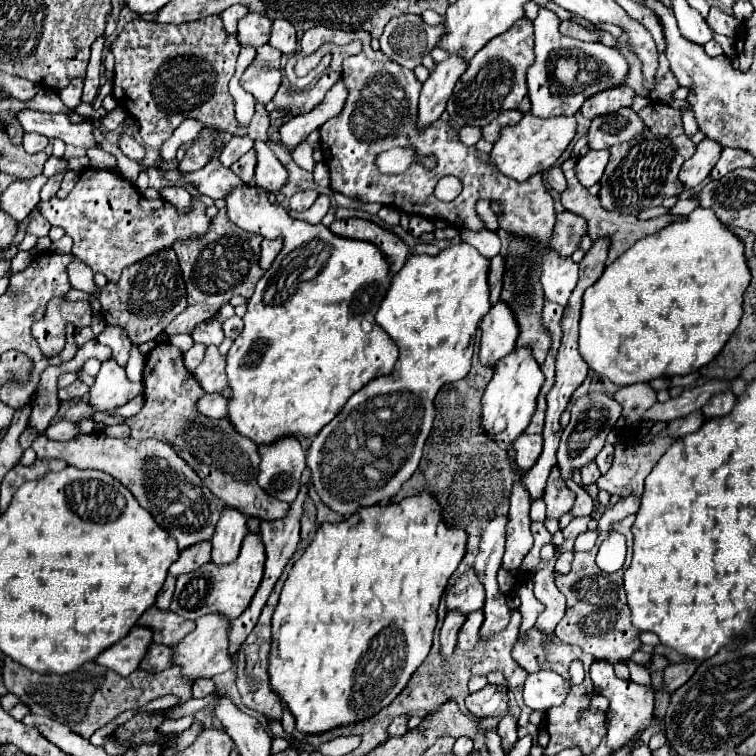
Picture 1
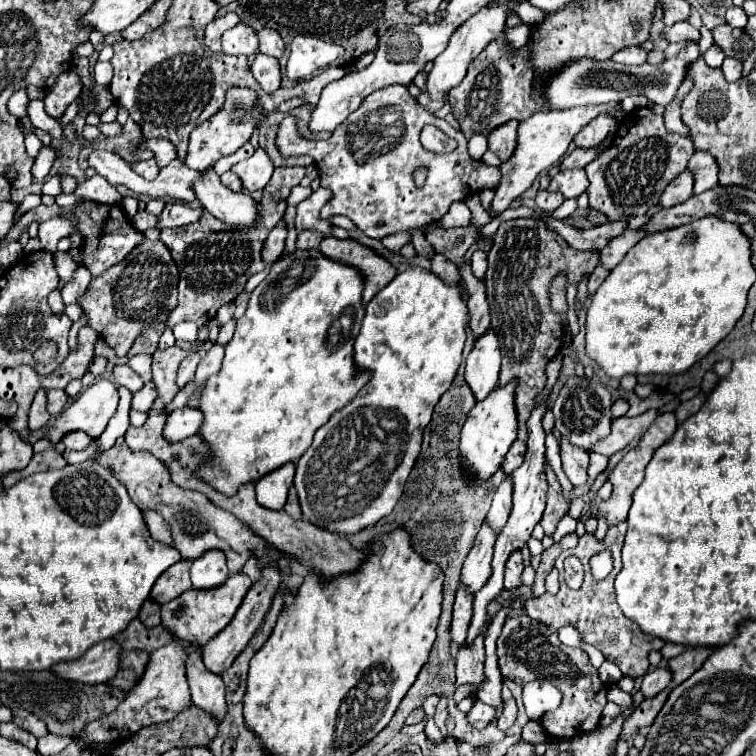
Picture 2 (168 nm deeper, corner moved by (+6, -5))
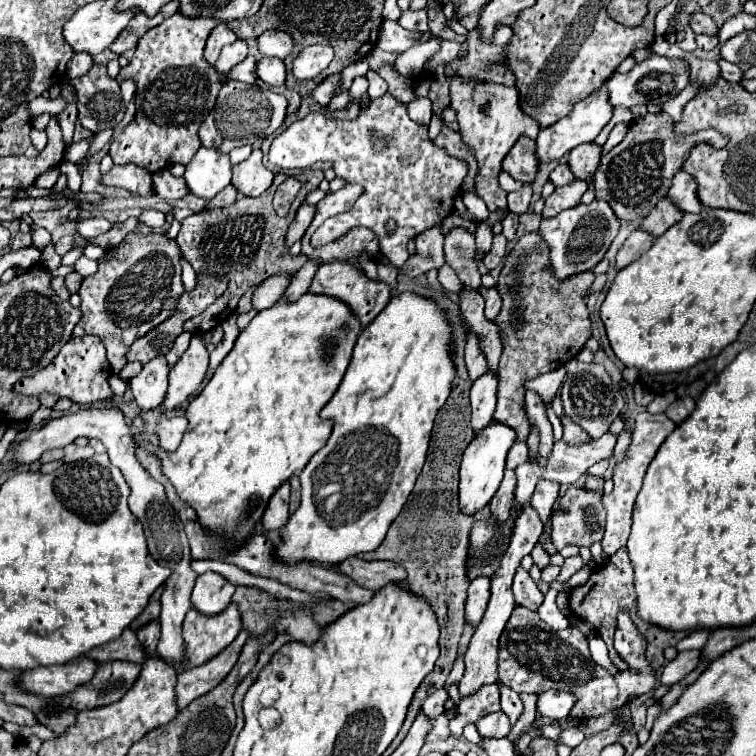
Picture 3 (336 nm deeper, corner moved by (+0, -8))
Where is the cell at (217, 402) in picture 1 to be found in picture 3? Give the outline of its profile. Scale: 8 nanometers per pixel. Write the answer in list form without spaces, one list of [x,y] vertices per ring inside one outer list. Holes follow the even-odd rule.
[[[163,418],[157,428],[161,448],[167,452],[175,452],[175,448],[179,448],[183,440],[183,434],[187,432],[187,426],[189,422],[185,418]]]

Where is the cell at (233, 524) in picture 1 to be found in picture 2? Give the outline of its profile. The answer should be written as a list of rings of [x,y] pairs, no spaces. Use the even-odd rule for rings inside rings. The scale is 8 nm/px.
[[[207,551],[191,565],[191,583],[197,591],[215,589],[225,583],[229,569],[225,565],[225,555],[221,551]]]

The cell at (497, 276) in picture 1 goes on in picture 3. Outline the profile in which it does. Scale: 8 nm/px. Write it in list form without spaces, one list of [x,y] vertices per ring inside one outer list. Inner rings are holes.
[[[471,332],[467,336],[467,346],[465,346],[465,362],[469,370],[469,378],[475,380],[487,370],[487,360],[481,350],[481,338],[477,332]]]

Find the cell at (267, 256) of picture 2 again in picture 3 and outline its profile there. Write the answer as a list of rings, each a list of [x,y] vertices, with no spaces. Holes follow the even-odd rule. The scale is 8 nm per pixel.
[[[301,204],[301,208],[297,210],[295,214],[295,220],[291,222],[289,230],[287,230],[287,236],[285,236],[285,246],[293,246],[297,240],[301,240],[301,236],[305,234],[305,230],[309,228],[311,220],[313,220],[313,214],[315,214],[315,206],[307,206],[307,204]]]

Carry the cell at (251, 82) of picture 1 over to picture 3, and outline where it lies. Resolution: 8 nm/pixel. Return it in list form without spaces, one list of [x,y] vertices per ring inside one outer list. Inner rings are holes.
[[[261,58],[259,64],[257,64],[257,76],[273,88],[283,86],[285,84],[285,64],[283,64],[283,60],[279,60],[279,58]]]

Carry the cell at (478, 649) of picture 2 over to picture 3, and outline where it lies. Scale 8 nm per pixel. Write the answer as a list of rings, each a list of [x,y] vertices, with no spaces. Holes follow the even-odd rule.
[[[499,684],[481,686],[477,692],[461,698],[459,716],[455,716],[455,720],[449,722],[451,734],[461,736],[463,726],[467,722],[475,722],[477,718],[491,714],[491,712],[497,712],[497,710],[501,710],[501,706],[499,706]]]

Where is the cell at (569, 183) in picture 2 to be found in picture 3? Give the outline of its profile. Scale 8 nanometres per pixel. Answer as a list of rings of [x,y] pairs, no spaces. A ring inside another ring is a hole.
[[[577,178],[573,182],[569,182],[569,184],[561,186],[561,188],[555,188],[555,192],[545,200],[543,216],[555,216],[561,210],[577,206],[581,196],[585,194],[585,190],[587,190],[585,180],[577,180]]]

